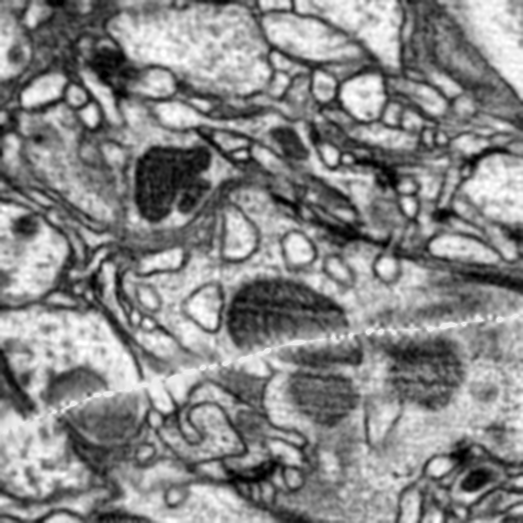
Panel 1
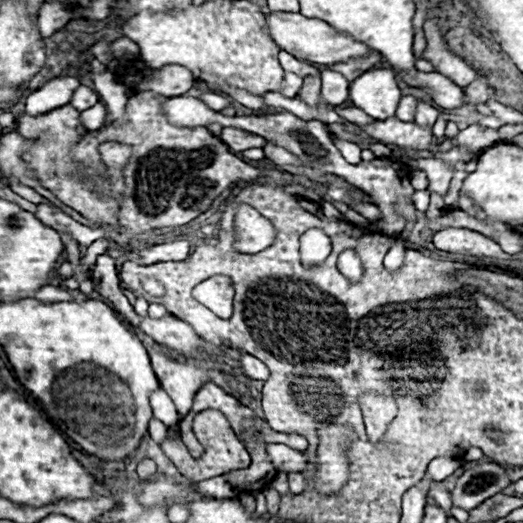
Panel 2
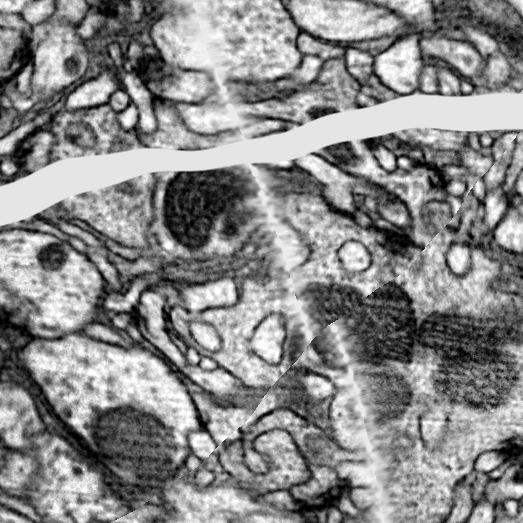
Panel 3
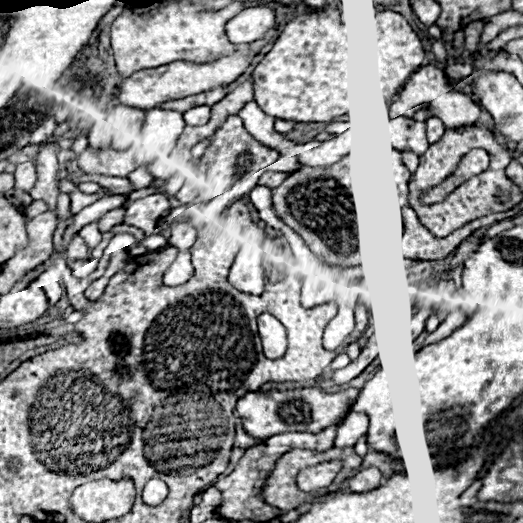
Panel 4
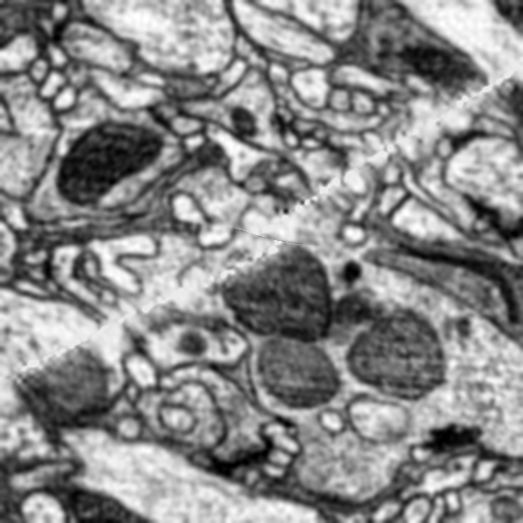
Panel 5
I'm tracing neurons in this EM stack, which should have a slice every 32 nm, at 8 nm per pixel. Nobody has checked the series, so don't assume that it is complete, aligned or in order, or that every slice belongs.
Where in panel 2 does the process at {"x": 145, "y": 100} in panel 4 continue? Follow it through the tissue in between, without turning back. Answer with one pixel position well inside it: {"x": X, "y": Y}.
{"x": 304, "y": 39}

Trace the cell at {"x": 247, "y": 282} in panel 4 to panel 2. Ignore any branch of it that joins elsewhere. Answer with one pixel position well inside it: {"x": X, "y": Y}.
{"x": 257, "y": 234}

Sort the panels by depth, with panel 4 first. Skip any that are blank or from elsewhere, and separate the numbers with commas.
4, 5, 3, 1, 2

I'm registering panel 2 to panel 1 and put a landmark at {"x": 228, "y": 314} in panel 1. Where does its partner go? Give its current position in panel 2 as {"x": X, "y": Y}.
{"x": 240, "y": 303}

